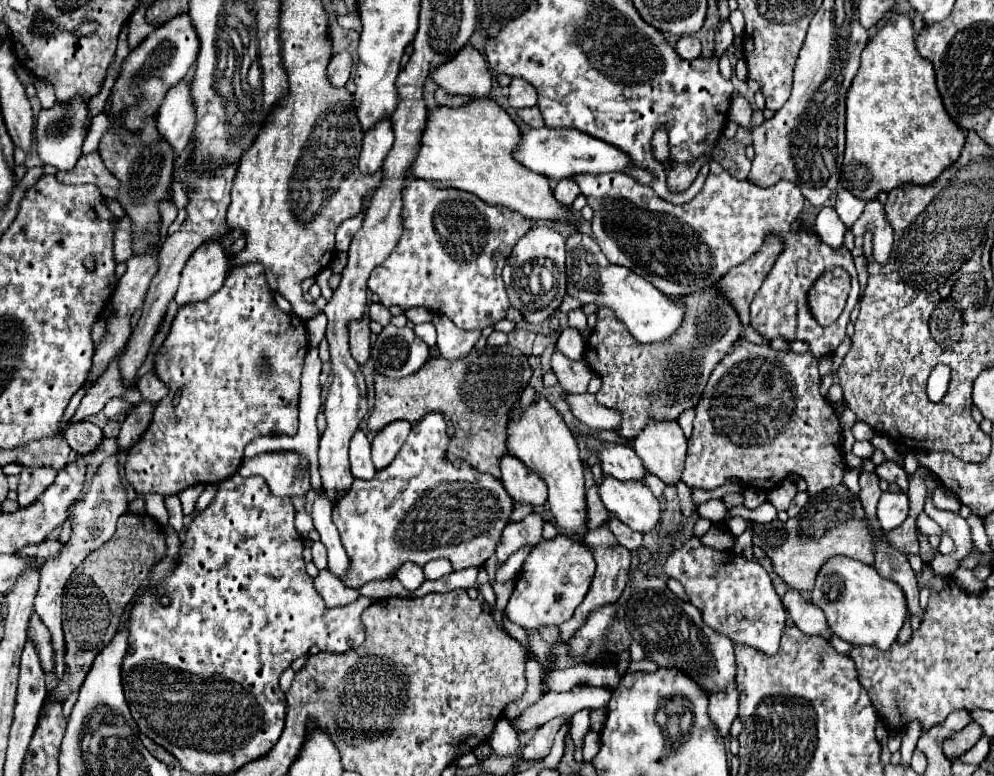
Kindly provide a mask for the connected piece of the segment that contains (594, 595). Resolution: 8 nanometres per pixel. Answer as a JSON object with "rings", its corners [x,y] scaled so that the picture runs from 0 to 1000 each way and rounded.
{"rings":[[[609,671],[605,679],[601,682],[595,682],[587,689],[587,700],[589,705],[597,713],[599,723],[601,723],[601,736],[599,736],[599,744],[597,744],[597,751],[595,751],[595,759],[593,764],[589,767],[589,774],[585,774],[585,780],[580,782],[580,790],[578,795],[574,795],[568,805],[562,808],[564,813],[564,826],[568,829],[568,821],[574,821],[576,818],[576,811],[580,811],[580,800],[585,800],[585,795],[589,795],[589,790],[593,790],[593,785],[597,785],[597,780],[609,780],[613,774],[621,774],[629,759],[629,751],[631,751],[631,736],[635,731],[635,710],[629,707],[627,702],[623,702],[623,697],[617,692],[615,682],[613,682],[613,674]]]}

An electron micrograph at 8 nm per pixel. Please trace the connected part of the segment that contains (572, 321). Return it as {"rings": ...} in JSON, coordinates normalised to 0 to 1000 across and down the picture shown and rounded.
{"rings":[[[586,394],[571,403],[571,416],[573,421],[578,421],[584,425],[588,442],[591,445],[595,427],[592,423],[591,410],[587,402]]]}

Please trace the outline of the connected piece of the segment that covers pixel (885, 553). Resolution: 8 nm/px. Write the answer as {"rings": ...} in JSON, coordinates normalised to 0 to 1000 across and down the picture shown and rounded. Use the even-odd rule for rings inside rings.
{"rings":[[[888,697],[882,702],[882,710],[880,710],[880,733],[906,754],[906,759],[910,762],[912,767],[912,777],[914,777],[914,790],[916,793],[923,793],[925,798],[931,795],[931,787],[927,785],[925,780],[925,754],[923,754],[923,744],[912,723],[912,718],[908,713],[902,713],[898,707],[894,707]]]}

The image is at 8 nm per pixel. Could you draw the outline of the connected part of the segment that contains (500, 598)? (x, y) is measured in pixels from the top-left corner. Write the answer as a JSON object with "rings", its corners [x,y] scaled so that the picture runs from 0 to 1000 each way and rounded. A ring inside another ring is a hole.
{"rings":[[[516,749],[496,751],[494,756],[496,756],[496,762],[498,762],[498,782],[496,782],[494,793],[502,808],[507,811],[504,790],[506,790],[506,785],[508,785],[508,774],[512,772],[512,764],[516,762]]]}

